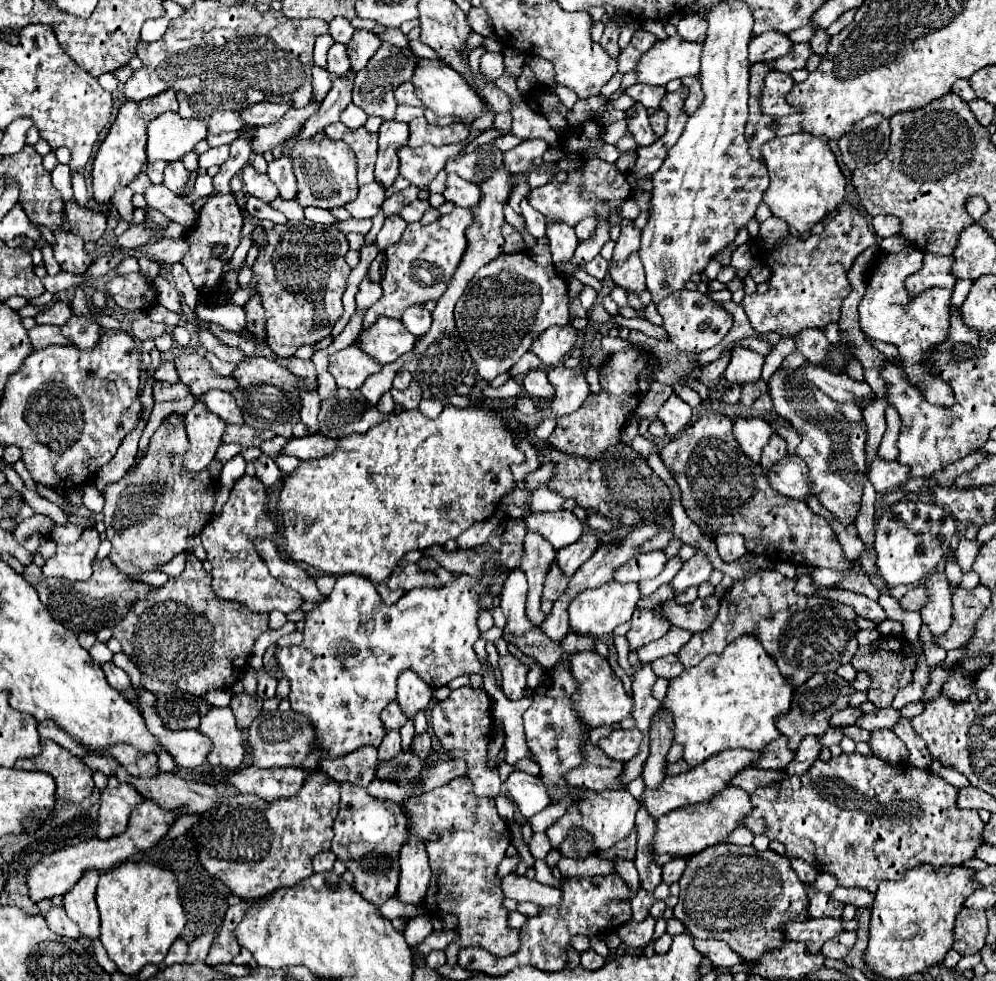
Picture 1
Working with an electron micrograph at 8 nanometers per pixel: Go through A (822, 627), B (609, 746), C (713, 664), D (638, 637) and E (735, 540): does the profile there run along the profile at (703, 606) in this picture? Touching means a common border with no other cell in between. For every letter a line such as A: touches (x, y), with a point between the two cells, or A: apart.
A: touches (711, 622)
B: apart
C: apart
D: touches (664, 617)
E: apart

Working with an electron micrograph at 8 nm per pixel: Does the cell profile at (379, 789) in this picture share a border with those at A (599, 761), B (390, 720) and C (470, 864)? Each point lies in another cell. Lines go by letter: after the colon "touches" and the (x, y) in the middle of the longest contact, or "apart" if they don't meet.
A: apart
B: apart
C: touches (406, 799)

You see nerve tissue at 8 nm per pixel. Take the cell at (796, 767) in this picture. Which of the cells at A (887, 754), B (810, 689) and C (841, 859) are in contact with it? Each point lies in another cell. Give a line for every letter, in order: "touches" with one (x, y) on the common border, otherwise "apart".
A: apart
B: touches (803, 739)
C: touches (805, 772)

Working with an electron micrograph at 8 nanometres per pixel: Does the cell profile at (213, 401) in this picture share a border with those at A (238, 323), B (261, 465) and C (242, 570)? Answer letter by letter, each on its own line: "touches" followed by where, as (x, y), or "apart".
A: apart
B: apart
C: apart

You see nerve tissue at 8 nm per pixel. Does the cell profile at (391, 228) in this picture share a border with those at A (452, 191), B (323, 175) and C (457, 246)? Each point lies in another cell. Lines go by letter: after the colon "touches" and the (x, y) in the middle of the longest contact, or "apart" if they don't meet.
A: apart
B: apart
C: touches (399, 238)

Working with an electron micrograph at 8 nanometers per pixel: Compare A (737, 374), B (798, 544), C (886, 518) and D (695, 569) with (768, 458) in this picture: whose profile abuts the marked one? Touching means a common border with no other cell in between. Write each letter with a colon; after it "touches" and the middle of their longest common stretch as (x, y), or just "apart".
A: apart
B: touches (762, 468)
C: apart
D: apart

